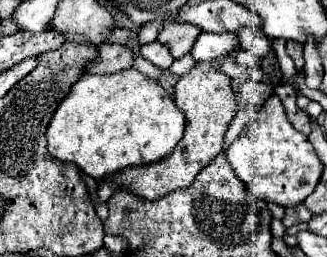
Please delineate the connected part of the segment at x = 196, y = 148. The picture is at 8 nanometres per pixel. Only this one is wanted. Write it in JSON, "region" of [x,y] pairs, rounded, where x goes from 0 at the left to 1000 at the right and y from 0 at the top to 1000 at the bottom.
{"region":[[[673,230],[648,245],[599,245],[593,268],[563,292],[538,331],[538,416],[569,447],[569,502],[557,549],[538,564],[538,580],[520,595],[520,611],[459,634],[440,650],[385,650],[349,681],[318,689],[324,704],[349,704],[361,735],[404,743],[434,774],[471,782],[489,774],[538,735],[587,720],[599,681],[654,626],[661,603],[679,595],[685,572],[685,525],[697,510],[697,486],[709,479],[722,447],[722,385],[709,362],[703,300],[667,268]]]}

